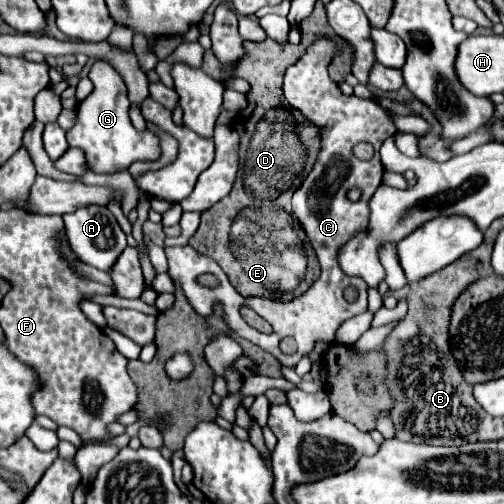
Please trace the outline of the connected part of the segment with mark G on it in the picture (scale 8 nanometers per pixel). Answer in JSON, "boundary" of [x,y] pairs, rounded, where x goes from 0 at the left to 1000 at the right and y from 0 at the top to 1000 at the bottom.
{"boundary":[[[190,121],[175,153],[187,165],[187,181],[155,204],[155,240],[131,264],[139,292],[167,296],[175,327],[187,343],[222,343],[242,331],[258,331],[258,323],[274,315],[310,315],[317,308],[313,272],[298,260],[270,260],[262,252],[254,232],[258,200],[238,145],[218,125]]]}

